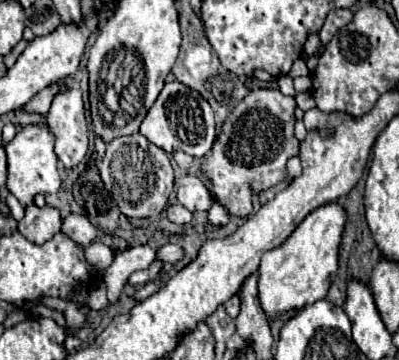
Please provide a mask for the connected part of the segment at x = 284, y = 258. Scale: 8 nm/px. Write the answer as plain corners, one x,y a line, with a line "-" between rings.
337,201
325,203
297,225
281,247
263,253
259,267
259,301
267,317
279,317
285,311
325,299
339,271
339,243
345,221
347,213

